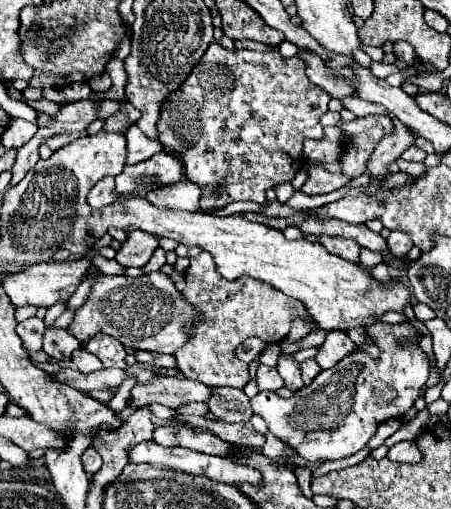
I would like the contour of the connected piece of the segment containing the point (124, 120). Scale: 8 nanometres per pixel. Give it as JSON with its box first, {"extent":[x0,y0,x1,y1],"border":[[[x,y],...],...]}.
{"extent":[103,98,140,134],"border":[[[126,98],[120,102],[122,104],[120,109],[105,121],[103,129],[126,134],[128,128],[140,120],[140,110],[136,110]]]}

